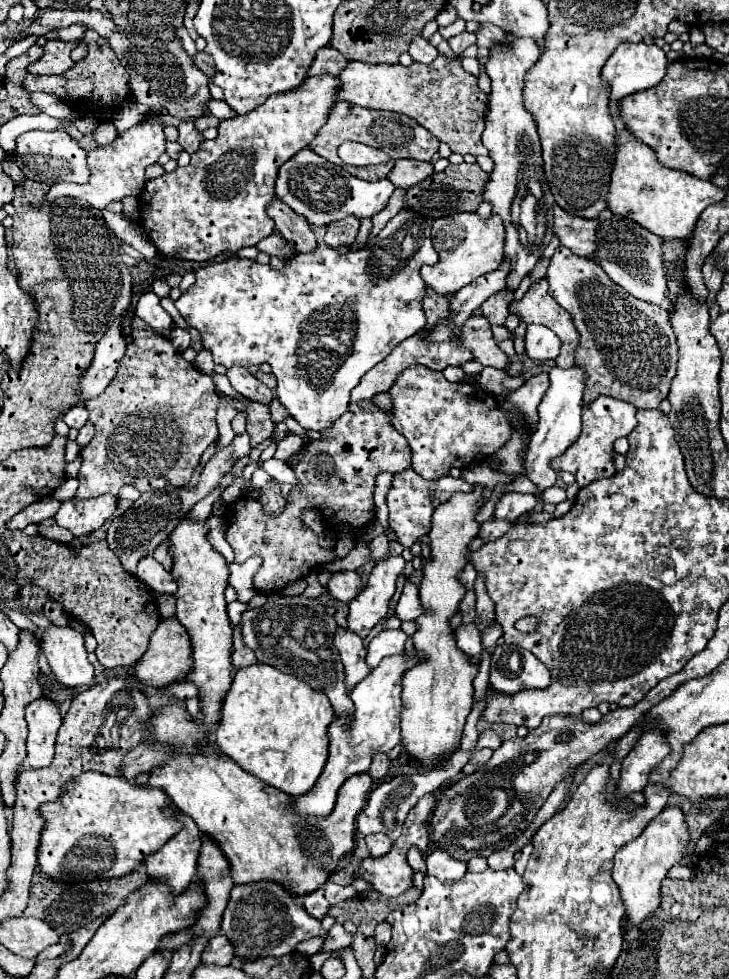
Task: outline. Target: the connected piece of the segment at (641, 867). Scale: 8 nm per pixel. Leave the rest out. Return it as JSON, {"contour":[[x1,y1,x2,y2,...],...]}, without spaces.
{"contour":[[667,805,645,829,635,841,629,841,629,845,621,845,621,851,615,853,615,865,613,865,613,881,621,889,621,899,625,905,625,917,629,923,639,925,659,907,661,895,659,887,665,879,667,871,677,865,689,865,695,853,687,853,689,845,689,827,685,823,683,811,679,805]]}

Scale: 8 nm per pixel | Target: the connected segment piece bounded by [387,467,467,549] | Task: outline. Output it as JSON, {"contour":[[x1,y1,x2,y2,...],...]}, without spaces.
{"contour":[[411,467,395,473,391,481,391,489,387,493,387,507,389,507,389,527,393,529,397,541,409,549,413,543,419,543,423,537,431,531,431,515,433,511,451,499,453,493,467,491,467,483,463,479,453,479,451,475,445,475,437,481,425,481,421,475,417,475]]}

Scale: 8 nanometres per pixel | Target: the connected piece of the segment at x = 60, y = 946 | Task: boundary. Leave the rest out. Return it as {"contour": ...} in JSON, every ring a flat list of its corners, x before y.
{"contour":[[63,935,63,937,61,937,61,941,59,941,59,943,55,943,55,945,51,945,45,953,41,953,41,955,37,957,37,961,43,961,43,959,55,959,55,957,63,955,67,949,69,949,69,937,67,937,67,935]]}

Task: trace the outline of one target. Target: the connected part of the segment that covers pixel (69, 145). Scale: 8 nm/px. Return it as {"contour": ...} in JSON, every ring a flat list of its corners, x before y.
{"contour":[[27,131,17,137,17,147,13,151,15,161,19,163,19,169,25,173,31,181,45,181,49,185,59,181,71,181,71,183,87,183,89,181,89,169,87,169,87,151,79,147,79,143,65,131]]}

